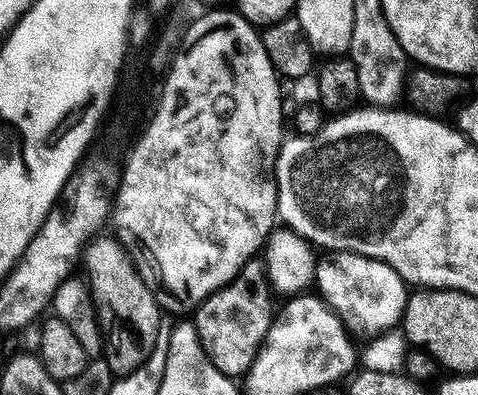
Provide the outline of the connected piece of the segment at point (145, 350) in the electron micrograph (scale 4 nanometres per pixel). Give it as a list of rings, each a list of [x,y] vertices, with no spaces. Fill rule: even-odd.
[[[98,234],[85,245],[83,279],[93,300],[93,309],[97,311],[97,323],[101,325],[103,359],[118,377],[123,377],[143,366],[151,354],[155,338],[163,326],[163,309],[124,244],[112,235],[105,235]]]

